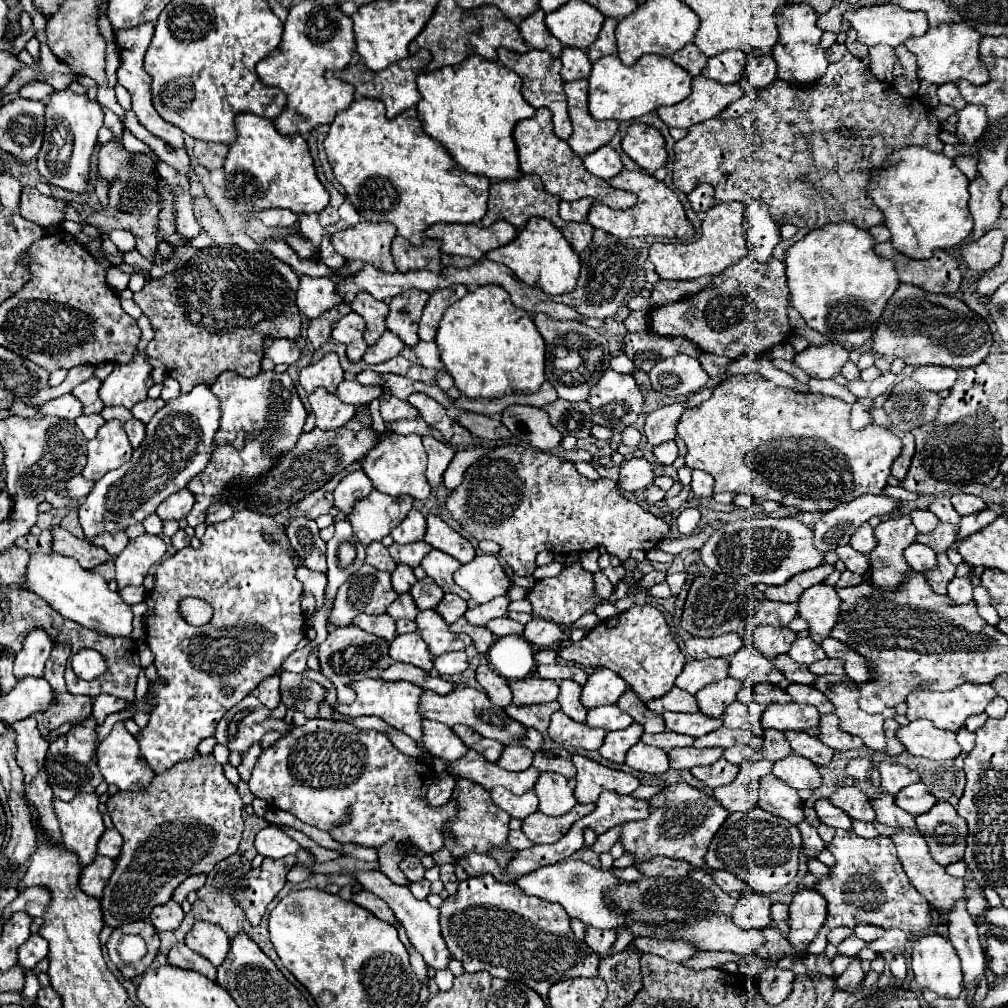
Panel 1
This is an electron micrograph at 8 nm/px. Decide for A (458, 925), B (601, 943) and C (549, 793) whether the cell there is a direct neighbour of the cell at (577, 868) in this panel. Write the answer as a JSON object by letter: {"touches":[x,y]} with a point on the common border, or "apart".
{"A":{"touches":[544,899]},"B":{"touches":[601,928]},"C":"apart"}

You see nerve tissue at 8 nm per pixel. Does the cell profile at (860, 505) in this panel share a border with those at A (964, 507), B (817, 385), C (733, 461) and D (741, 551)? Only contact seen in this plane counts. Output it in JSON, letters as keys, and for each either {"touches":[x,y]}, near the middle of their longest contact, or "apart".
{"A":"apart","B":"apart","C":{"touches":[853,499]},"D":{"touches":[814,544]}}

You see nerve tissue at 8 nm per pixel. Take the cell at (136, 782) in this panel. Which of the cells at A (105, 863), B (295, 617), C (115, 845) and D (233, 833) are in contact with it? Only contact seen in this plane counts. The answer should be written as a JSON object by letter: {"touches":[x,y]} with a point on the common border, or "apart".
{"A":"apart","B":{"touches":[143,757]},"C":"apart","D":{"touches":[139,790]}}

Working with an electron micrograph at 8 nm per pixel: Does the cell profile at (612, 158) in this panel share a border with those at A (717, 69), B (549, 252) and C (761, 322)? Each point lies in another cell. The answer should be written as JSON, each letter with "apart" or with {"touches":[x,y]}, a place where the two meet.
{"A":"apart","B":"apart","C":"apart"}

